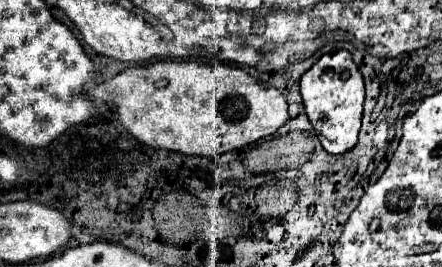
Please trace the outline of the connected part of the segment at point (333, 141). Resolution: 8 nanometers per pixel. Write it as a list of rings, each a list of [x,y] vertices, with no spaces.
[[[338,50],[332,54],[324,54],[306,74],[302,74],[300,92],[308,120],[314,126],[322,148],[330,154],[344,154],[346,150],[354,148],[362,118],[364,80],[350,52]]]

